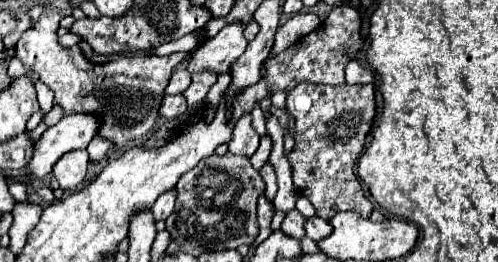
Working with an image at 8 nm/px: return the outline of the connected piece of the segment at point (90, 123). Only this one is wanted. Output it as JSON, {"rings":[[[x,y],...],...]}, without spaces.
{"rings":[[[73,114],[61,118],[53,128],[47,128],[45,134],[37,140],[33,158],[27,164],[27,172],[33,176],[51,176],[57,160],[79,148],[87,148],[91,138],[97,134],[97,118],[91,114]]]}

